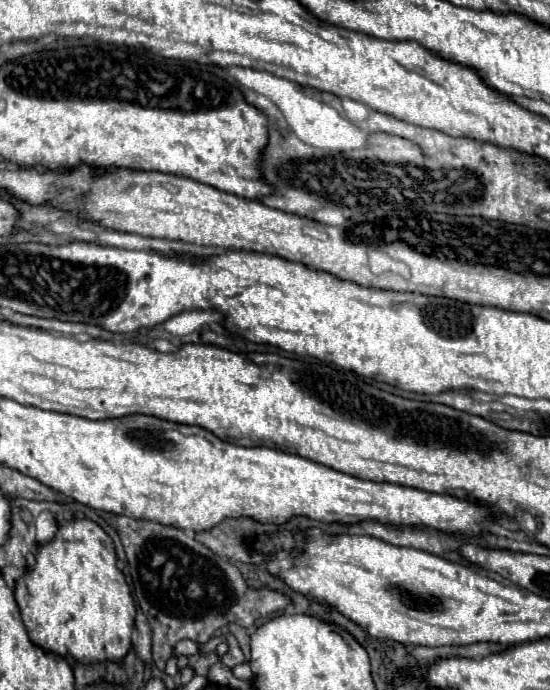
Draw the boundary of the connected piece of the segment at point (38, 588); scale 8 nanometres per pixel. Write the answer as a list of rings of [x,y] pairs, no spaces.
[[[64,520],[58,528],[56,538],[38,548],[34,568],[26,570],[14,588],[28,636],[44,652],[72,656],[78,664],[96,664],[96,660],[124,660],[132,648],[130,636],[136,606],[124,574],[116,568],[114,544],[110,536],[92,520]]]

